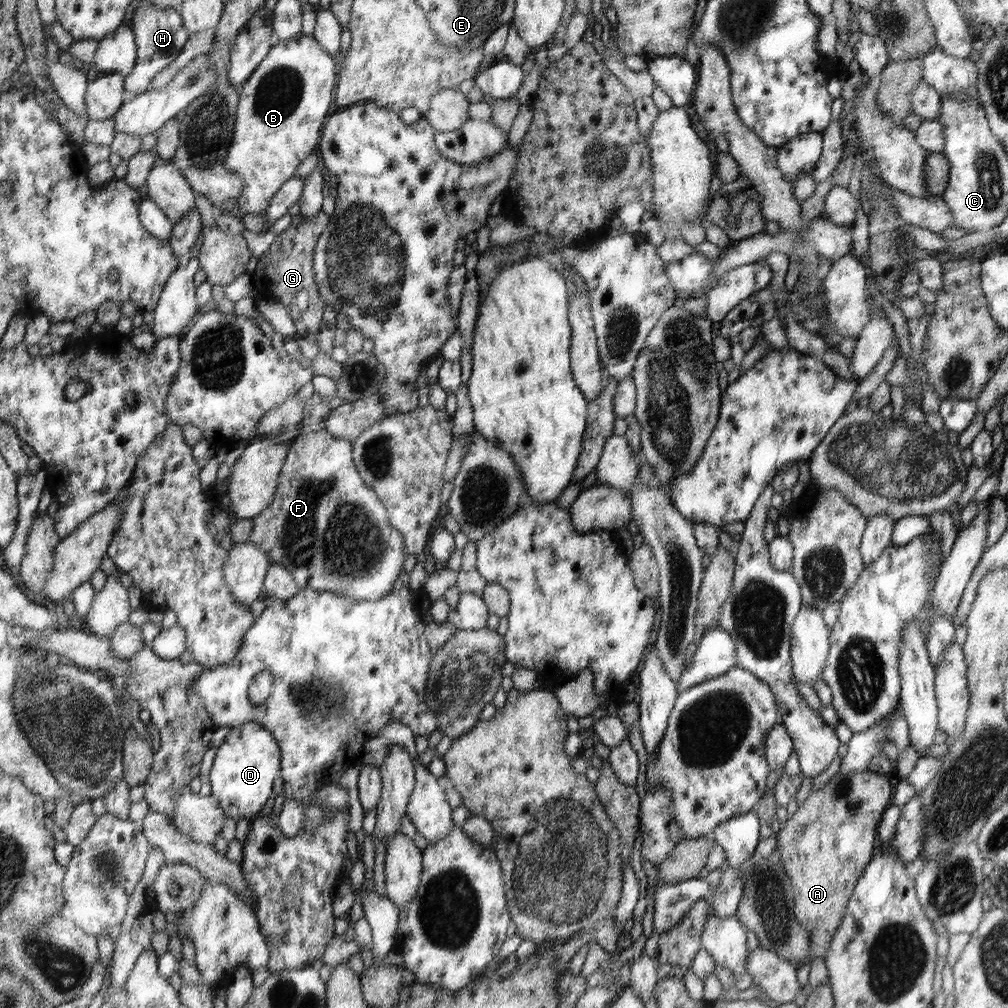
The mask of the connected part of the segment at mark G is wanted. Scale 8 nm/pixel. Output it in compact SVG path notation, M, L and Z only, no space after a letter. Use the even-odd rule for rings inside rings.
M323 211L315 214L314 217L304 218L297 226L290 225L284 232L277 234L270 248L258 257L254 277L258 286L263 282L272 290L272 296L276 302L284 305L288 314L296 325L295 339L313 340L320 332L322 326L322 314L324 314L324 302L320 298L318 284L316 284L313 270L314 249L318 237L323 236L324 229L330 224L330 217ZM282 240L292 240L292 249L288 255L283 254L280 246Z

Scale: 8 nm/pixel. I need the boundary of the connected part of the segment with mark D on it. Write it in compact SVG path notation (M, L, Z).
M251 722L231 727L224 742L217 748L210 775L211 795L226 817L252 820L262 812L272 794L274 778L280 770L279 741L268 729Z

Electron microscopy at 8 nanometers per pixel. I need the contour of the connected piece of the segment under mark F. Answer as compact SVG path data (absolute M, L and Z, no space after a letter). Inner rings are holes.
M324 427L293 440L272 504L251 518L253 530L248 542L264 550L272 562L289 570L300 589L332 591L358 601L376 601L390 594L406 556L403 536L388 522L388 516L379 495L366 484L354 466L354 444L335 438Z

